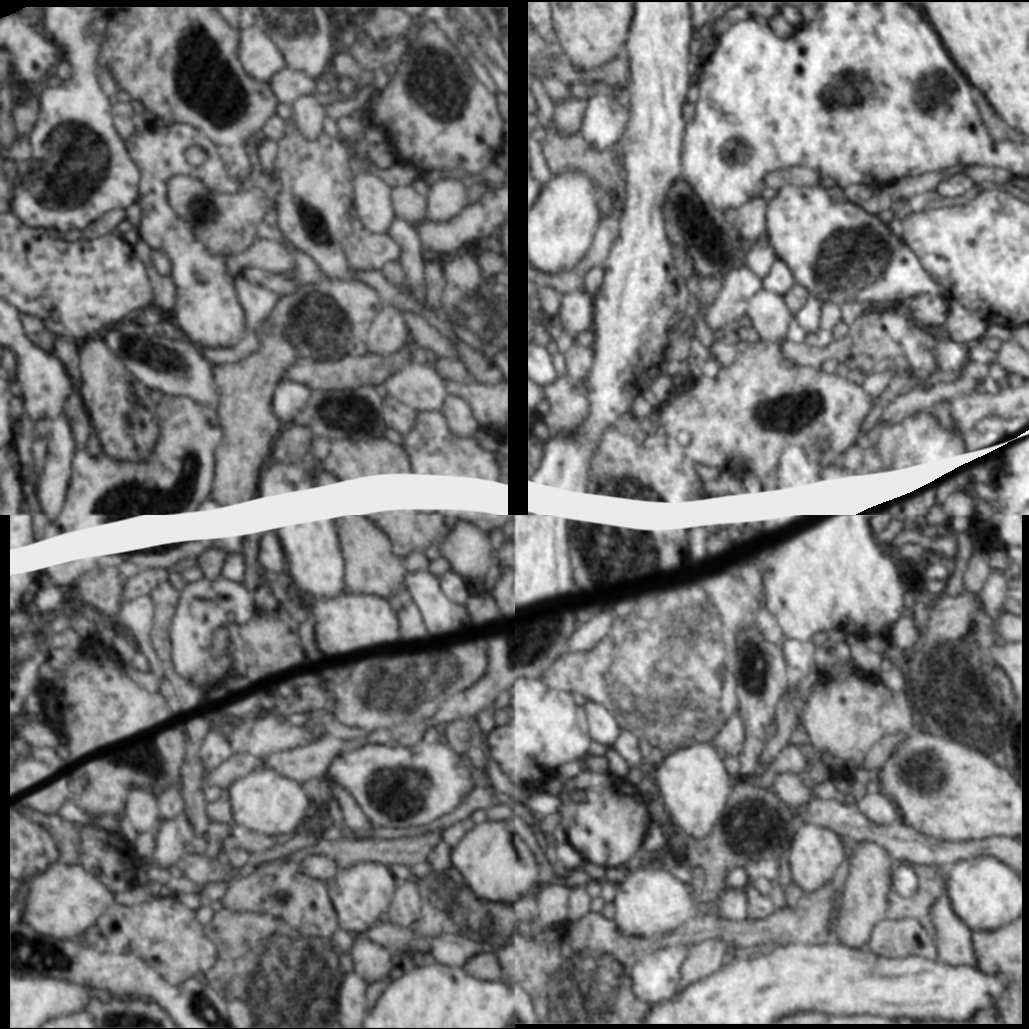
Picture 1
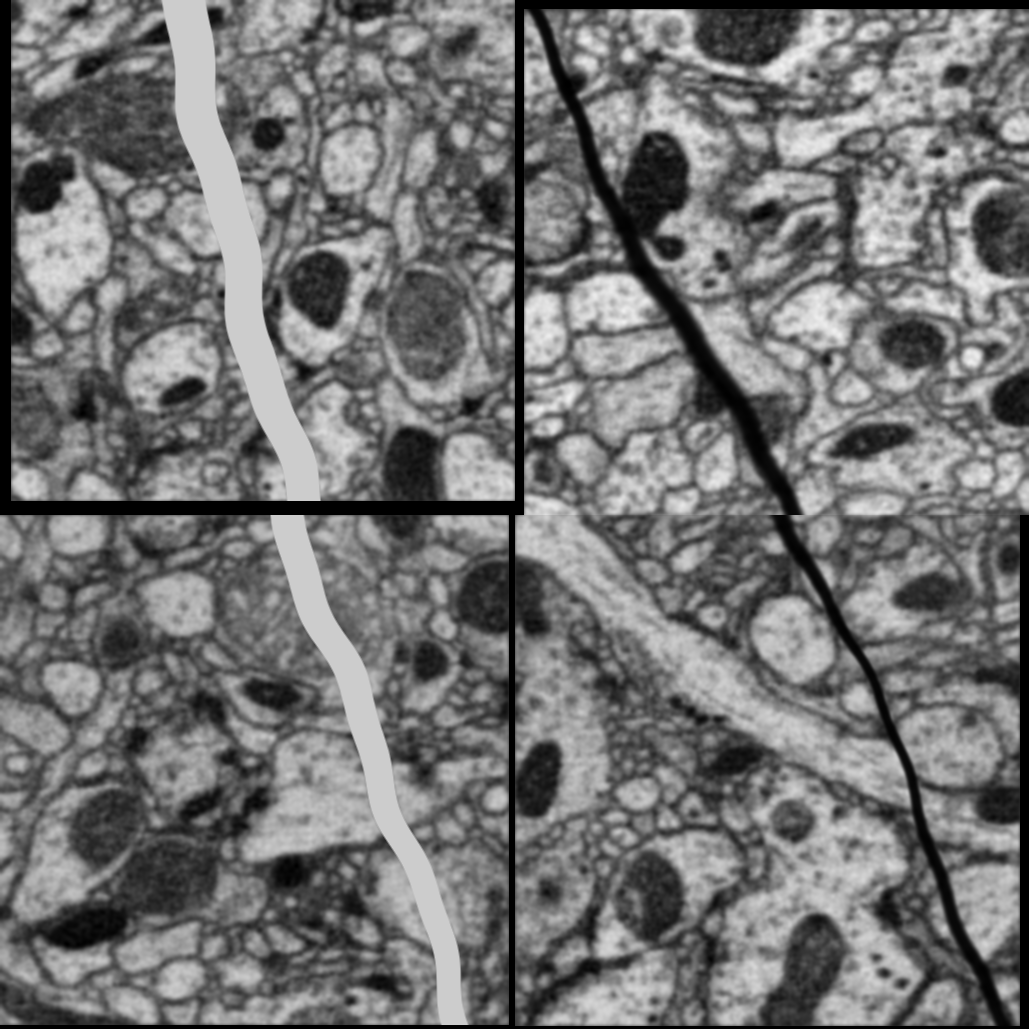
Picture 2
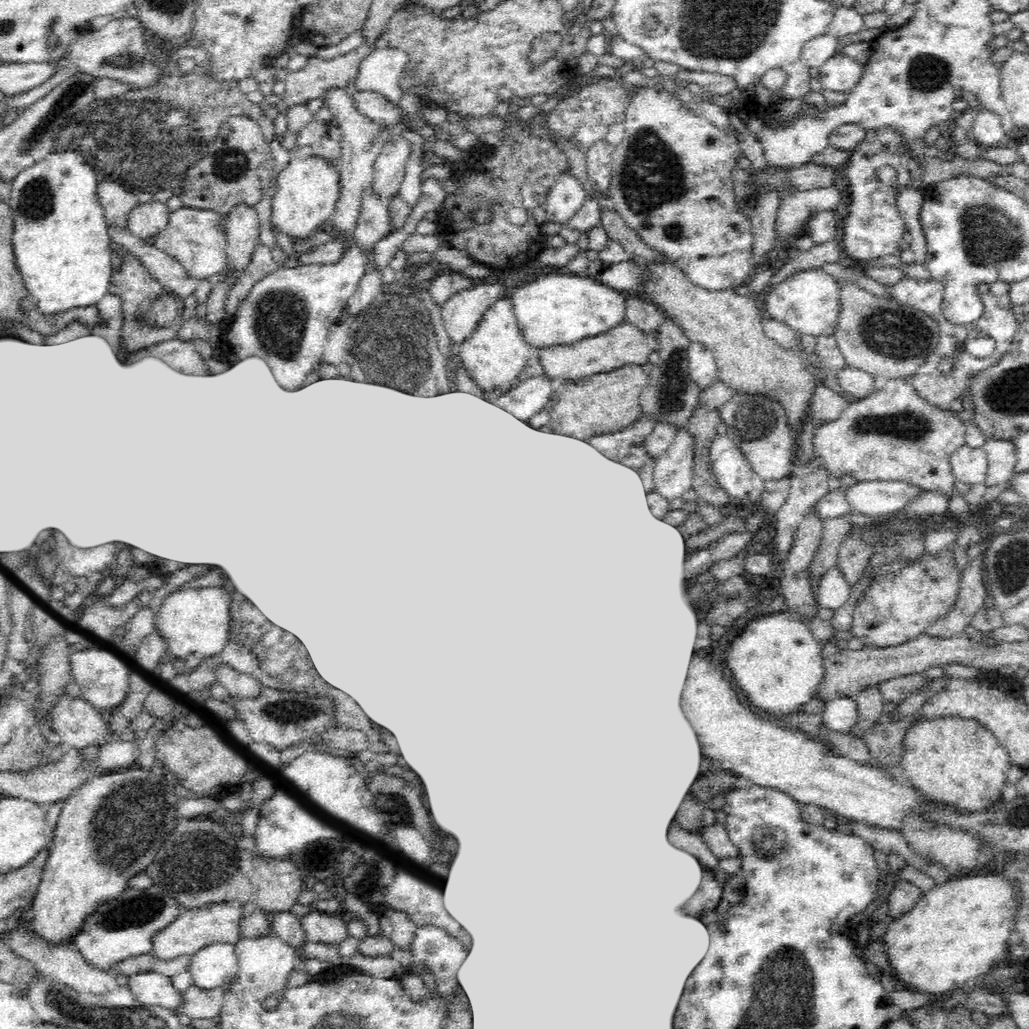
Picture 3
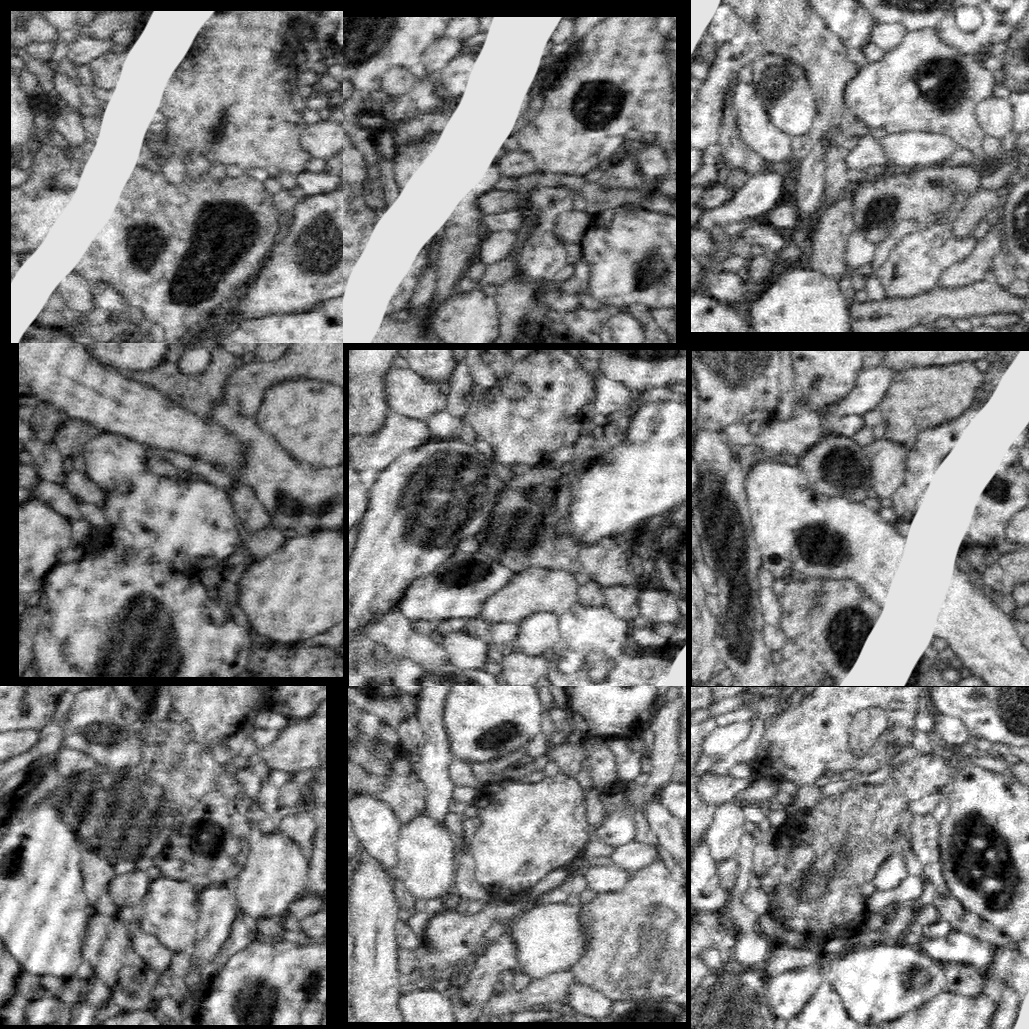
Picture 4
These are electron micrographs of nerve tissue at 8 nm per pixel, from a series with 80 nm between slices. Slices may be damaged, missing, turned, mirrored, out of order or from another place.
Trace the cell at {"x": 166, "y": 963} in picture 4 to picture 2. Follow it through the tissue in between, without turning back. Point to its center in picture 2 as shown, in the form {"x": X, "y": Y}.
{"x": 168, "y": 251}

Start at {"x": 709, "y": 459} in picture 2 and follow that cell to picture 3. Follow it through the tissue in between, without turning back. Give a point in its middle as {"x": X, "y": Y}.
{"x": 675, "y": 469}

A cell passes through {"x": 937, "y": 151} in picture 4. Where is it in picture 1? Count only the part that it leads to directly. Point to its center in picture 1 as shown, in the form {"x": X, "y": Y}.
{"x": 373, "y": 199}

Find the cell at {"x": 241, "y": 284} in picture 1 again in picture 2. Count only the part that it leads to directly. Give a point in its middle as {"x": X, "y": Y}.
{"x": 794, "y": 356}

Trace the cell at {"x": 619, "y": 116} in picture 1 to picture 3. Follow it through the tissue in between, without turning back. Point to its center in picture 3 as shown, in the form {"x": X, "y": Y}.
{"x": 840, "y": 715}

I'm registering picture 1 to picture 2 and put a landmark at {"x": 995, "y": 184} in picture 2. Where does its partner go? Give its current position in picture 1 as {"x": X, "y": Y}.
{"x": 34, "y": 201}

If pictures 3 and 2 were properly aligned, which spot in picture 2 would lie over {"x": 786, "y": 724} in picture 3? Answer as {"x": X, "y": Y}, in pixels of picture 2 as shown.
{"x": 803, "y": 705}

